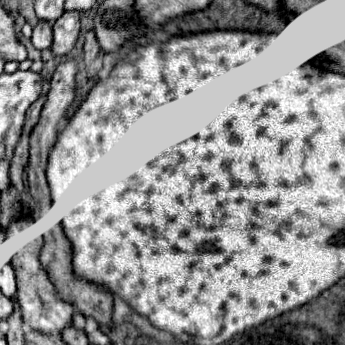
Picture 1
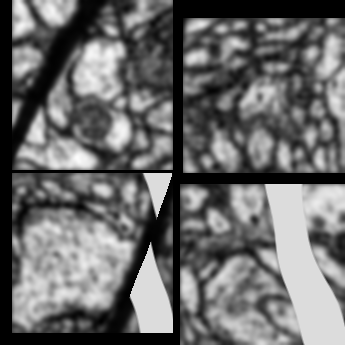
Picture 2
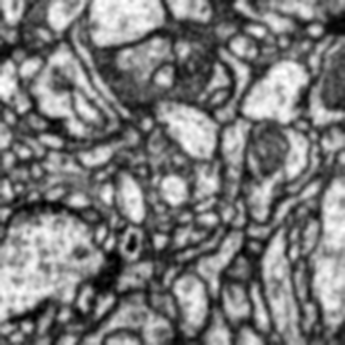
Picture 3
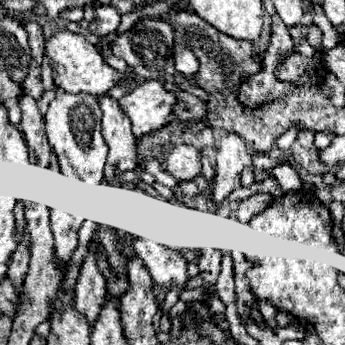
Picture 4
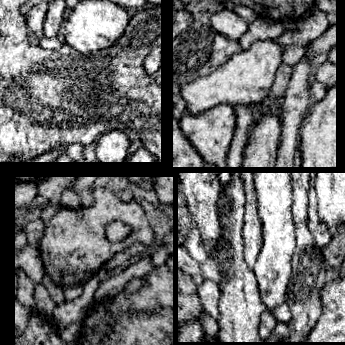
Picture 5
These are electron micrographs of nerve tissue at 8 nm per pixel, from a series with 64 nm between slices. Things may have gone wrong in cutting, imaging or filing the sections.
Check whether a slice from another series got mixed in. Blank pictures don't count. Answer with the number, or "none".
1

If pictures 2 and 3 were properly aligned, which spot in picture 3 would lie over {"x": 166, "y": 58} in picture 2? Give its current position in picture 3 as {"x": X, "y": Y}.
{"x": 339, "y": 83}

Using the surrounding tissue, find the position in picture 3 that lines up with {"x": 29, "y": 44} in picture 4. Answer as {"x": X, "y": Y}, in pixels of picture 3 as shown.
{"x": 323, "y": 72}

